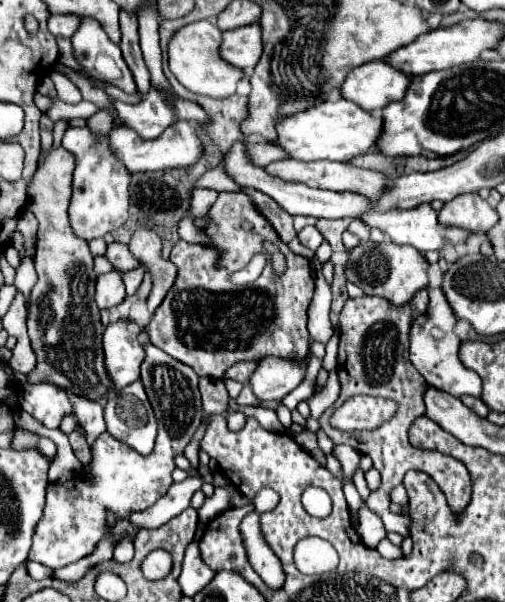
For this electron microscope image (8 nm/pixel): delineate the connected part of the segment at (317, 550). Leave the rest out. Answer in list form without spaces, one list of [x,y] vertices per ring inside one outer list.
[[[306,537],[294,547],[294,563],[302,573],[308,575],[330,573],[338,567],[338,553],[324,539]]]

